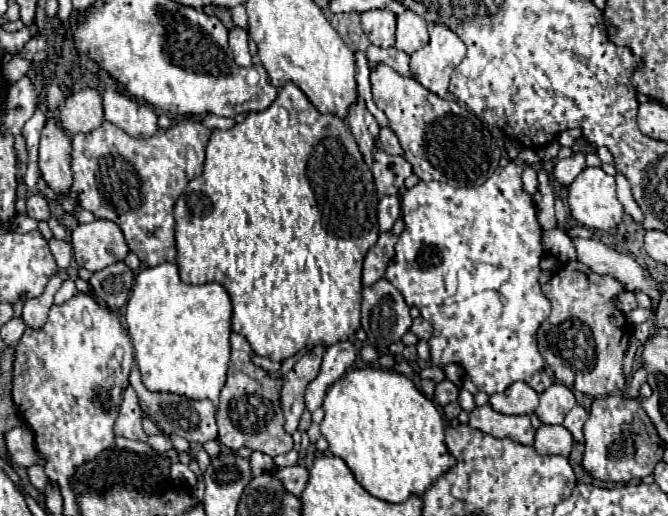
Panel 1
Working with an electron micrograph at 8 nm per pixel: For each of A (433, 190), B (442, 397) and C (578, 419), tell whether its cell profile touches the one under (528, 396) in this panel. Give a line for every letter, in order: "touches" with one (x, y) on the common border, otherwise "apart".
A: touches (509, 386)
B: apart
C: apart

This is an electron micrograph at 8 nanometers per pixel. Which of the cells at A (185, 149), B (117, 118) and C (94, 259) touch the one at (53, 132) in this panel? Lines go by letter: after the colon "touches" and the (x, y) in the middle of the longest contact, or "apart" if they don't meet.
A: touches (70, 163)
B: apart
C: apart

